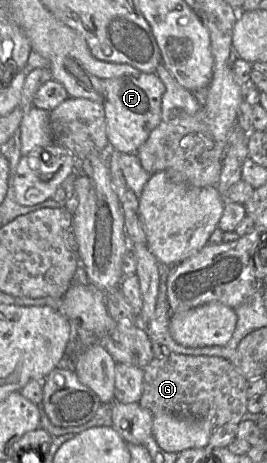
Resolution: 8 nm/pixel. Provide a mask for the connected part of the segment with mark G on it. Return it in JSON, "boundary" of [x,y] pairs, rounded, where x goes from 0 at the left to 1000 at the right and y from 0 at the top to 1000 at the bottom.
{"boundary":[[[637,765],[610,773],[577,773],[536,801],[536,847],[521,873],[558,886],[573,901],[629,894],[753,905],[813,924],[850,914],[891,918],[910,896],[929,890],[929,821],[850,775]]]}

